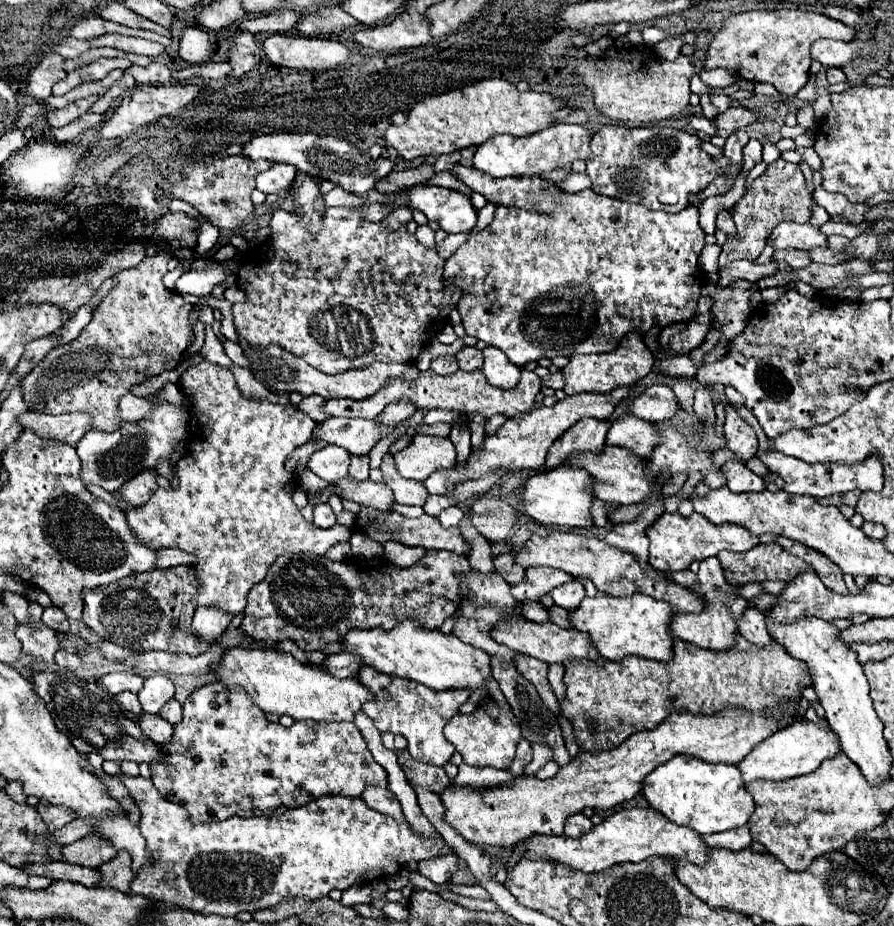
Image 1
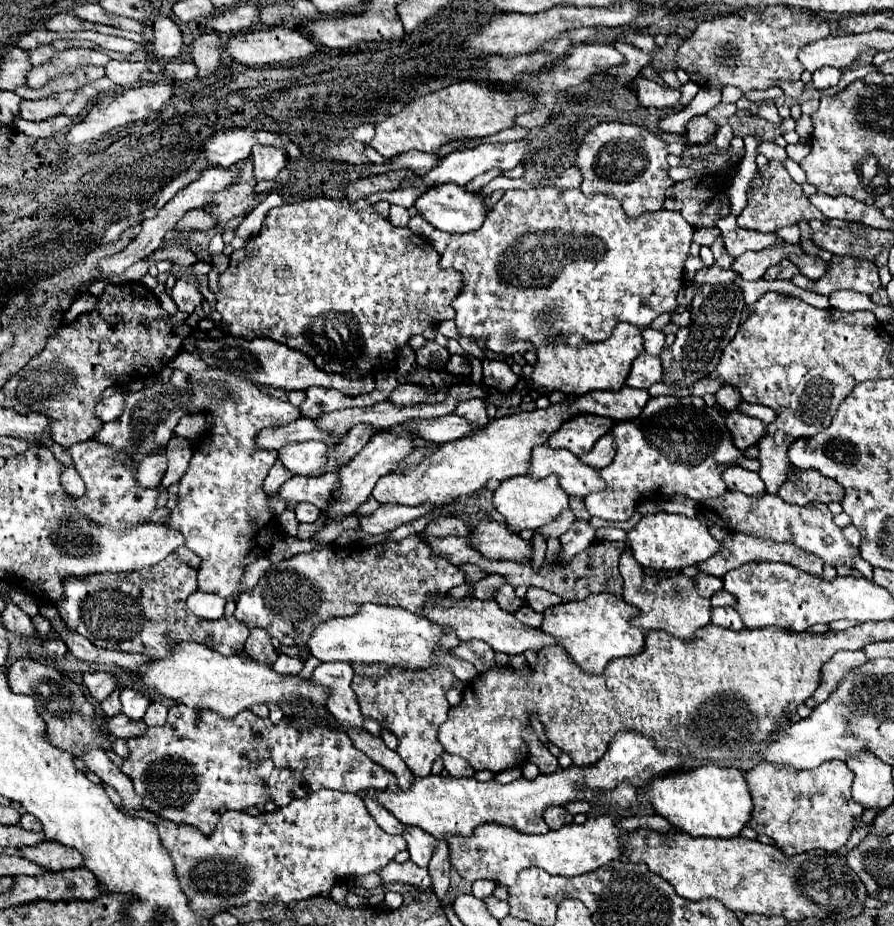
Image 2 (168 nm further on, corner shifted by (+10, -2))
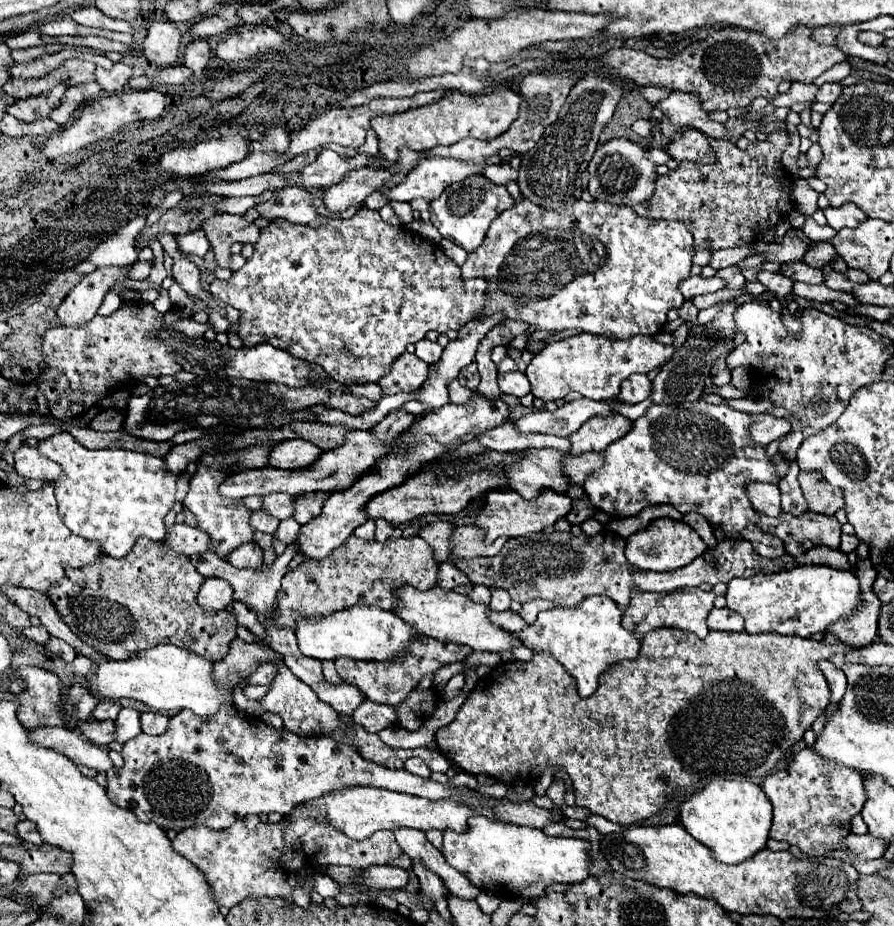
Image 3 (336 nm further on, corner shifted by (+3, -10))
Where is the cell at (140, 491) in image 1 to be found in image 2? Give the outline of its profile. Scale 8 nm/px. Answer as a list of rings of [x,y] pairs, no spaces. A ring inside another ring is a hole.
[[[150,453],[146,457],[142,457],[142,461],[138,463],[138,473],[136,473],[136,481],[140,487],[158,487],[166,467],[168,467],[168,459],[166,453]]]

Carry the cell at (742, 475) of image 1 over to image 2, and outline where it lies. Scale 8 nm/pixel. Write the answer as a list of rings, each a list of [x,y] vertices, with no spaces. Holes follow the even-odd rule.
[[[738,465],[728,467],[722,477],[728,485],[728,491],[740,491],[740,493],[752,495],[752,497],[760,497],[760,495],[766,493],[766,487],[764,487],[760,475],[754,473],[754,471],[742,469]]]

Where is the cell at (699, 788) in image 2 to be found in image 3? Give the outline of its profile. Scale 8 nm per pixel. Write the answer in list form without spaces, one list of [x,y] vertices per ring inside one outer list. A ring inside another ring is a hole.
[[[715,779],[679,807],[679,821],[689,835],[717,853],[721,863],[733,865],[765,849],[771,829],[771,803],[755,783]]]

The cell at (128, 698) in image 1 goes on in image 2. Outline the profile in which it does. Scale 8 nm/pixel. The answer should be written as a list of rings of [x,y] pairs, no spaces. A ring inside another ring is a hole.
[[[116,689],[116,691],[112,691],[108,697],[106,697],[106,701],[102,701],[100,703],[100,709],[102,709],[102,713],[106,715],[106,717],[114,717],[114,715],[118,715],[120,711],[122,711],[122,705],[120,705],[120,691]]]

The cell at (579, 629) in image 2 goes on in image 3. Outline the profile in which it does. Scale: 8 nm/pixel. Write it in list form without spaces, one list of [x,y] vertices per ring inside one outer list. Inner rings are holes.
[[[603,595],[589,597],[575,609],[553,607],[539,613],[537,621],[519,631],[517,637],[533,651],[549,651],[569,671],[569,675],[575,677],[579,695],[589,697],[595,693],[599,685],[597,679],[603,671],[625,659],[635,659],[641,651],[639,639],[623,629],[621,619],[623,611],[617,607],[617,603],[613,603],[613,599]]]

